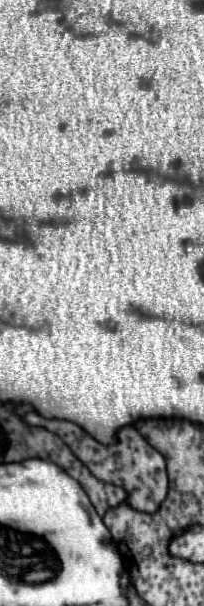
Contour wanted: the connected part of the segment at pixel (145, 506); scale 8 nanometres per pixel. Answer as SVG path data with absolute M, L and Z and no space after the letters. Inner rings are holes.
M29 412L25 416L25 422L31 426L47 428L49 432L59 434L59 438L71 448L71 452L91 470L91 474L103 482L111 482L117 486L123 486L129 492L127 504L141 512L155 512L159 504L167 496L167 470L165 470L165 458L147 444L147 440L133 428L123 426L117 432L117 442L113 444L101 444L95 438L91 438L83 428L79 428L73 422L65 420L47 420L37 412ZM125 464L125 470L123 470Z

